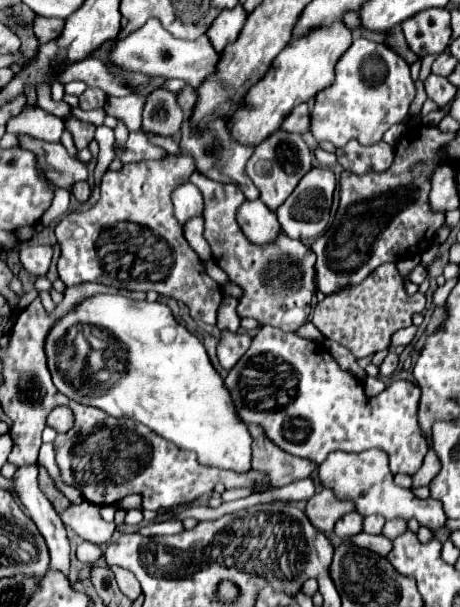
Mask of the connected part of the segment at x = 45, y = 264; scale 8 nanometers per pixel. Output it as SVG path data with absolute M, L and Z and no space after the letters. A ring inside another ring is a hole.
M21 245L21 263L31 275L45 275L49 271L53 257L53 247L49 245L37 245L37 247L27 247Z

